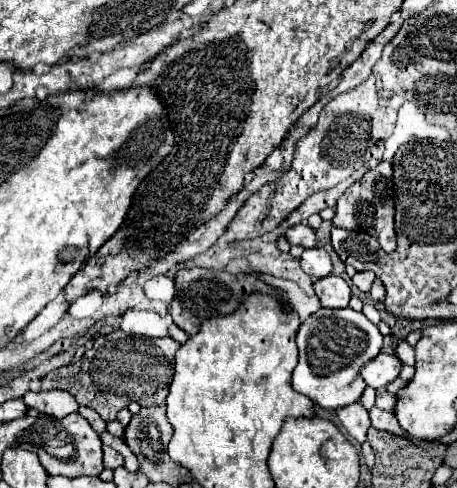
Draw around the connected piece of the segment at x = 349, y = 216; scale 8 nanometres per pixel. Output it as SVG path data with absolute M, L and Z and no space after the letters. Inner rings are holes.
M380 162L376 168L368 170L362 180L352 184L336 204L336 216L332 218L334 226L346 228L346 230L356 230L356 232L366 232L374 236L384 252L394 252L396 250L396 230L394 230L394 170L392 162Z

